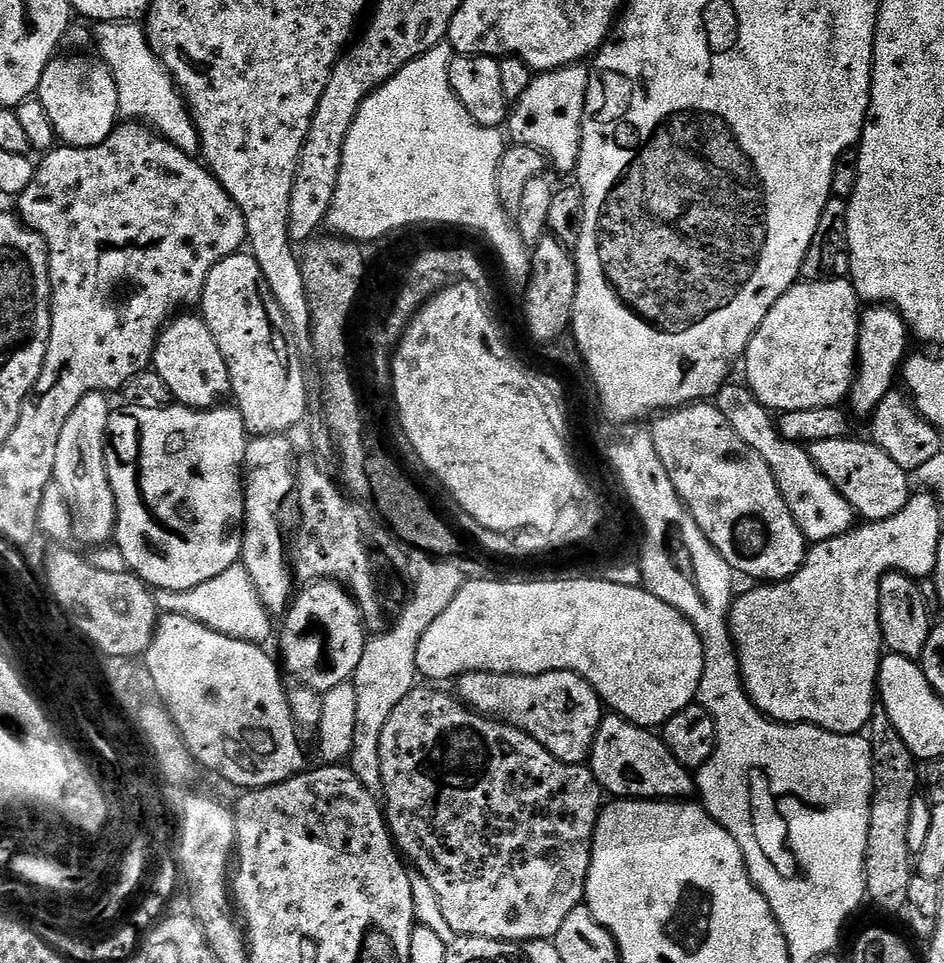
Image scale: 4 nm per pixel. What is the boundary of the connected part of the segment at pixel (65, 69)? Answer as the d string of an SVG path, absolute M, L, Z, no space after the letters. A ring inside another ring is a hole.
M64 54L53 58L42 74L38 98L42 106L46 106L46 114L50 114L50 122L54 126L57 137L69 148L93 148L102 142L118 126L120 107L118 106L118 86L114 82L112 72L107 64L95 59L87 60L84 54Z

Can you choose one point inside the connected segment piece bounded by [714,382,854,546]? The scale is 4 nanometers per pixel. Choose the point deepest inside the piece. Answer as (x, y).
(822, 514)

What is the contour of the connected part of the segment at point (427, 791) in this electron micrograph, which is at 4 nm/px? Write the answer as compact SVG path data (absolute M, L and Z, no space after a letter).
M422 686L417 687L394 708L385 729L382 730L381 786L388 831L391 832L397 849L406 857L407 863L420 872L422 878L430 882L434 894L438 894L438 906L442 906L442 915L446 922L450 922L450 930L454 930L457 937L477 936L505 942L552 940L558 930L562 930L562 922L566 922L572 911L585 903L584 891L592 861L592 839L596 836L596 824L600 821L602 811L600 783L591 767L563 764L530 734L518 730L512 724L489 720L479 712L473 712L455 695L452 696L447 696L444 692L431 692Z

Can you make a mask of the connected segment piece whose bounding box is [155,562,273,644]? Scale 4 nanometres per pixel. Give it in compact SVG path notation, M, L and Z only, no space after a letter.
M240 562L220 574L218 578L202 582L202 586L194 586L185 592L157 591L155 598L157 605L165 613L197 620L218 634L235 640L245 640L248 644L260 644L260 632L268 632L272 628L273 617L264 609L250 574Z

